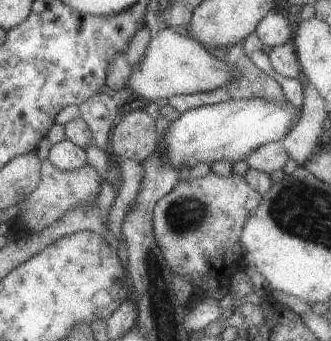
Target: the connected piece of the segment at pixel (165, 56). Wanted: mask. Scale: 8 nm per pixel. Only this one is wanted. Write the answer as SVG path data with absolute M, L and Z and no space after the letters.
M169 27L161 28L156 36L149 39L144 57L132 67L125 87L131 88L135 97L148 101L163 100L179 95L204 93L228 85L232 78L230 67L221 56L210 53L189 34L181 36Z

